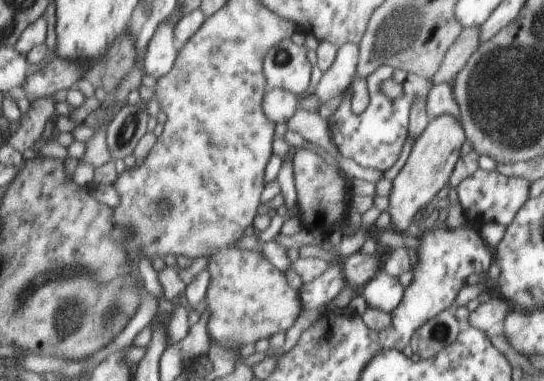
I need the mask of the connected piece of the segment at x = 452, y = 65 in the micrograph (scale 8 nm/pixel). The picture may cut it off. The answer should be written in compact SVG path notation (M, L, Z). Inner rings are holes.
M480 26L474 28L464 28L460 31L454 42L446 50L438 69L433 74L431 82L433 84L448 83L456 73L466 64L474 50L480 44L478 38Z

